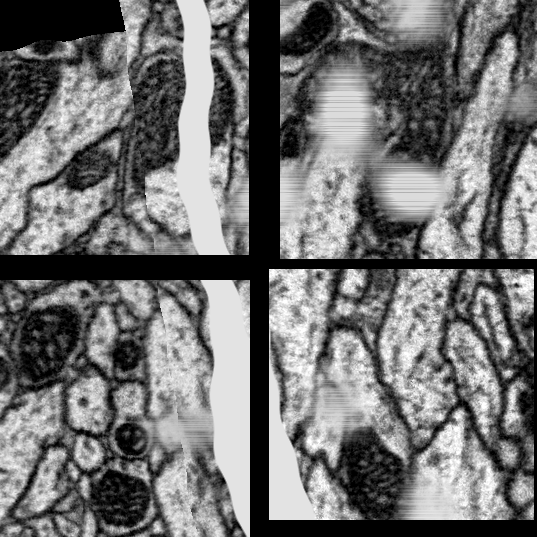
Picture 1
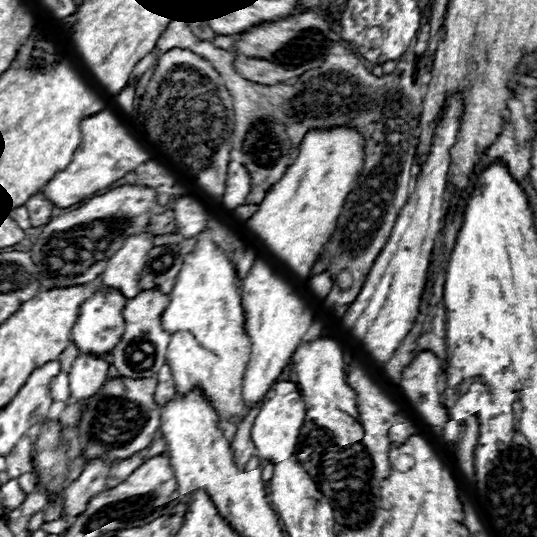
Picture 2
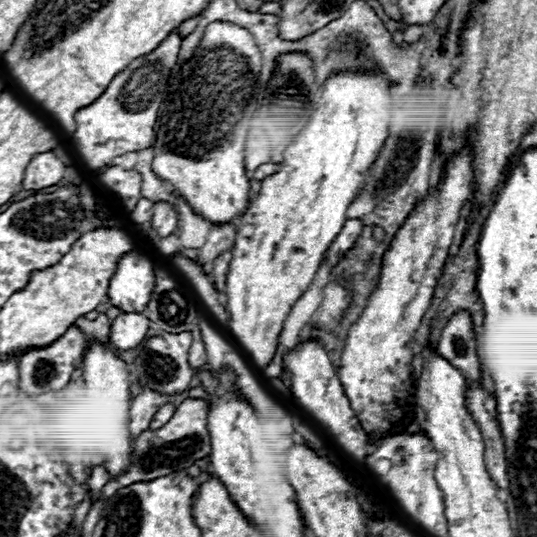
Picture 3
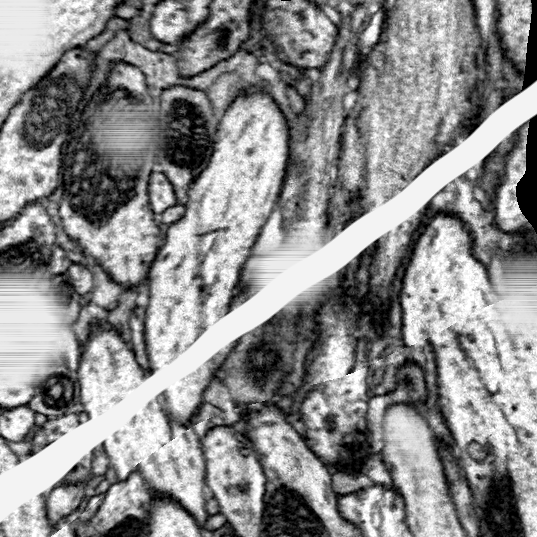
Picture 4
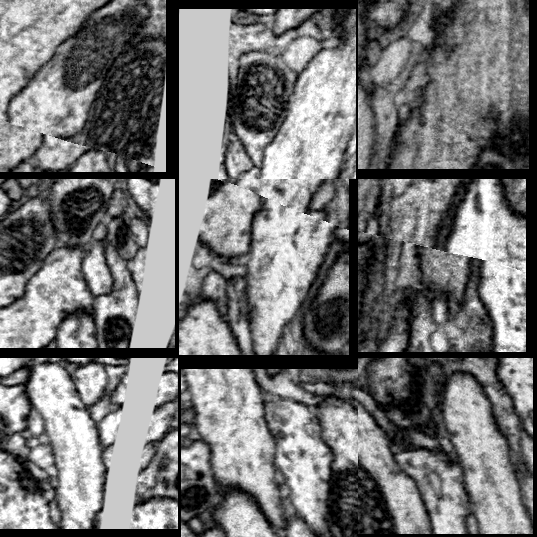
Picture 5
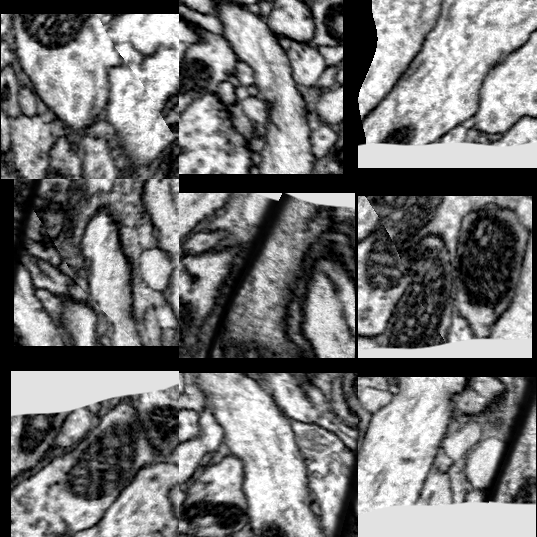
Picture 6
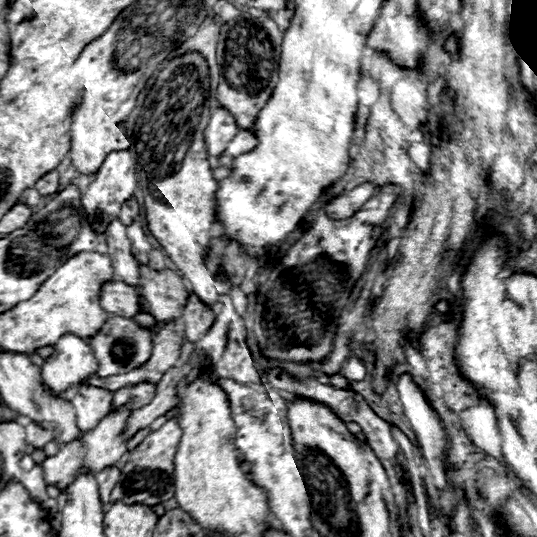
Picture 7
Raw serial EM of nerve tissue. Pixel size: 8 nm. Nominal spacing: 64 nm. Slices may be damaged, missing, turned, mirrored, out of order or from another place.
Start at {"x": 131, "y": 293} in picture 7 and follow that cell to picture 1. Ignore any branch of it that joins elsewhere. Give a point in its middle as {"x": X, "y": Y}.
{"x": 100, "y": 343}

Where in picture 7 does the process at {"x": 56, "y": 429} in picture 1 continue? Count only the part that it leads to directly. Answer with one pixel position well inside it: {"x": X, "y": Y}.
{"x": 65, "y": 302}

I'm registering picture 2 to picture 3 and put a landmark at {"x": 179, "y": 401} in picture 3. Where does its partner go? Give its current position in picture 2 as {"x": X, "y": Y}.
{"x": 140, "y": 452}

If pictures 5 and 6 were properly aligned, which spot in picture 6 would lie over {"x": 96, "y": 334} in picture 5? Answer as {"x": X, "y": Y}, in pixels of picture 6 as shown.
{"x": 317, "y": 18}

